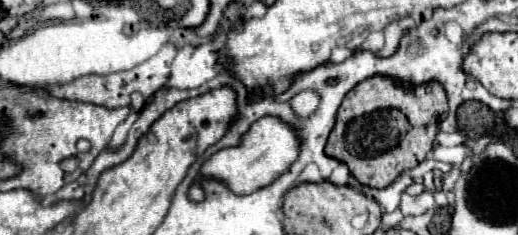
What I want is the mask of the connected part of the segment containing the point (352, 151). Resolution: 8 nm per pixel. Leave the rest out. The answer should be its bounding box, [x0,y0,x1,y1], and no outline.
[325,76,447,188]

